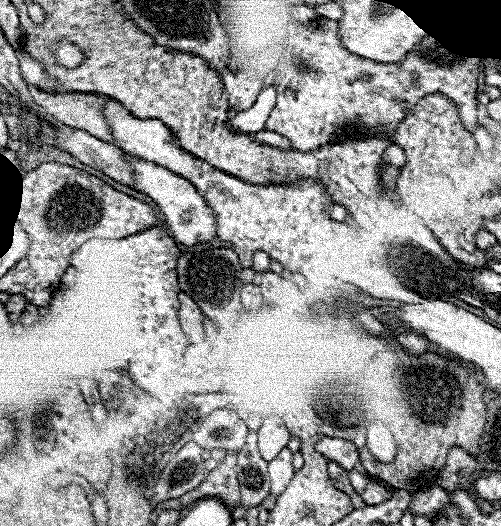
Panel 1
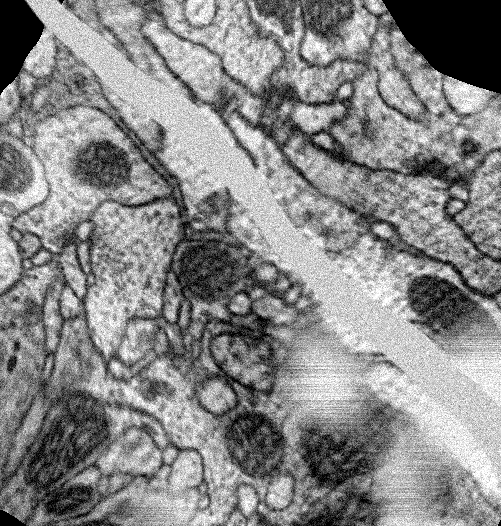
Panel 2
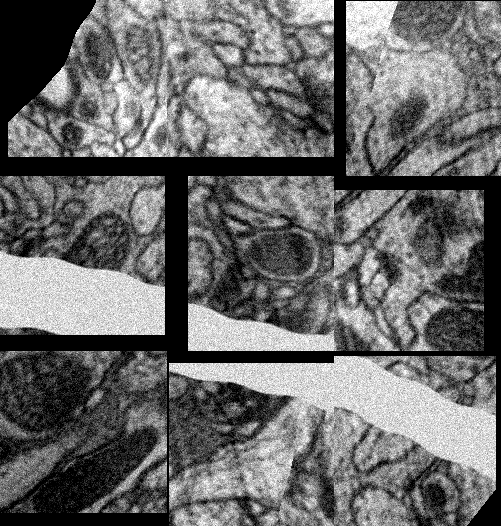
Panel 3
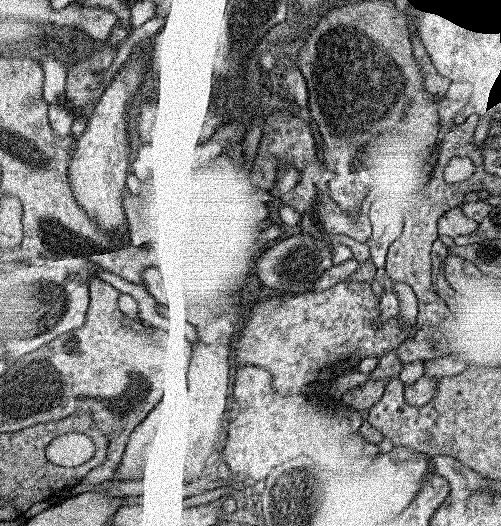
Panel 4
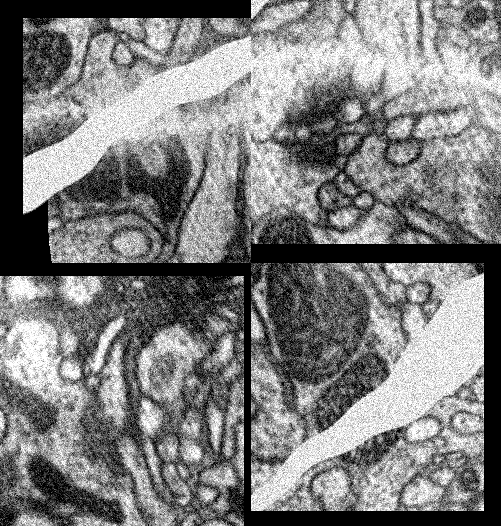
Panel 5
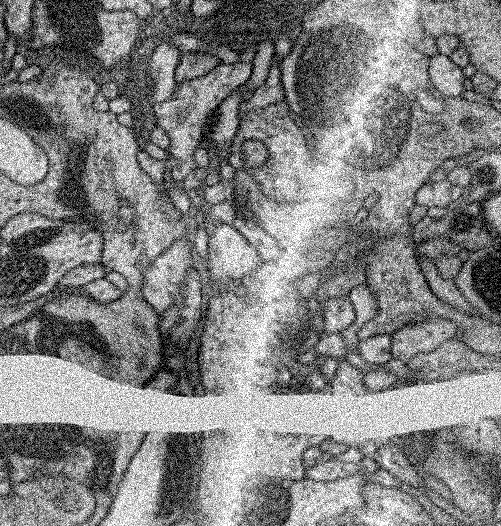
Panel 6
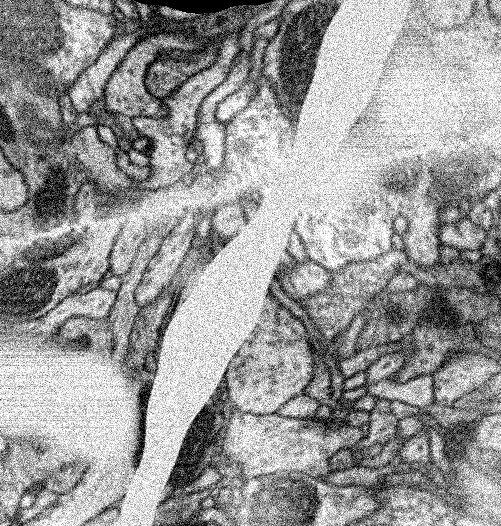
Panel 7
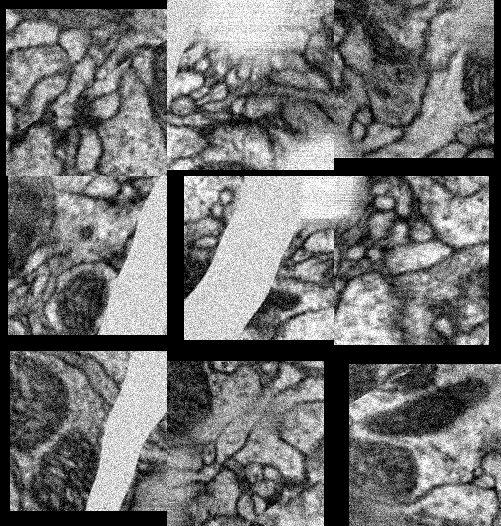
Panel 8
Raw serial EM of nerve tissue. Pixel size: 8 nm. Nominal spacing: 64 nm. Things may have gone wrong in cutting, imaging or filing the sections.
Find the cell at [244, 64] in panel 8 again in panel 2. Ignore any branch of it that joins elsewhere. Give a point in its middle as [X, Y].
[52, 319]

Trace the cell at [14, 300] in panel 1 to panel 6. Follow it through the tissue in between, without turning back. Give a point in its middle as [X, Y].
[313, 456]

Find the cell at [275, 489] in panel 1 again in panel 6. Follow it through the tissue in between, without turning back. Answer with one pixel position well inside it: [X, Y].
[460, 176]

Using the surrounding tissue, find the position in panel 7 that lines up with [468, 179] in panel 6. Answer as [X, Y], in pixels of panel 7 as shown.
[491, 218]

